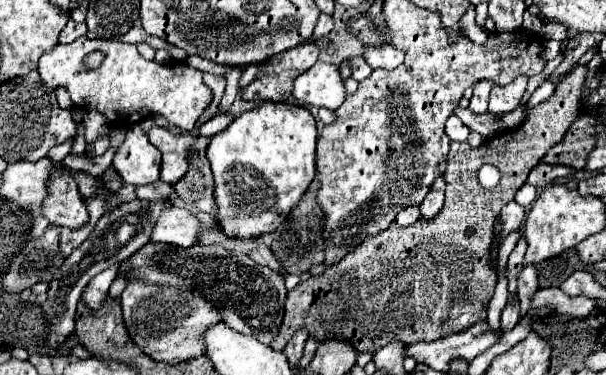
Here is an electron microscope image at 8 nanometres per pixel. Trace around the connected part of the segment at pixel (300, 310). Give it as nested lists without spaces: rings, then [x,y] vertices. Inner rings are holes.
[[[576,67],[570,75],[558,81],[554,95],[548,101],[532,107],[522,127],[488,139],[476,149],[470,147],[468,141],[452,143],[448,153],[448,167],[444,173],[444,179],[448,183],[446,201],[440,215],[430,221],[418,219],[410,227],[398,227],[396,223],[392,223],[384,233],[366,237],[366,241],[358,249],[348,253],[340,263],[328,267],[322,275],[298,283],[288,293],[284,321],[272,343],[274,351],[282,351],[290,341],[292,333],[302,327],[308,329],[312,337],[350,341],[356,347],[356,351],[374,353],[394,339],[404,341],[404,345],[416,341],[432,341],[440,339],[442,335],[460,333],[472,327],[474,323],[484,321],[498,279],[498,271],[490,261],[494,243],[494,223],[500,215],[500,209],[508,201],[512,201],[516,191],[526,183],[530,169],[538,161],[542,161],[550,147],[564,139],[566,131],[570,129],[570,123],[574,123],[574,119],[578,117],[578,97],[586,75],[586,67]],[[486,163],[498,167],[502,173],[502,179],[494,189],[484,189],[478,183],[478,169]]]

